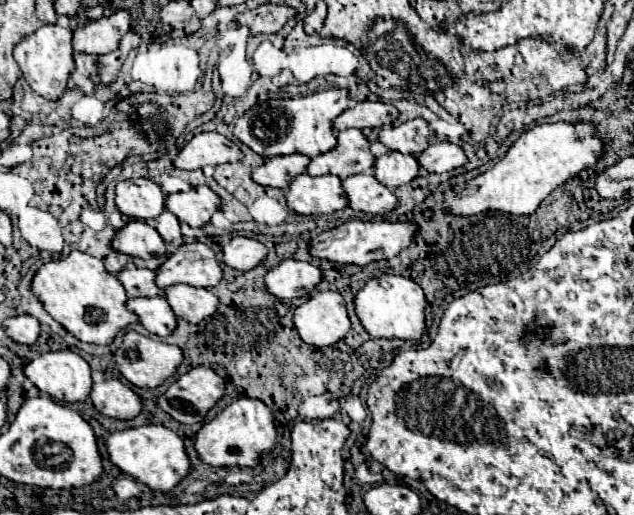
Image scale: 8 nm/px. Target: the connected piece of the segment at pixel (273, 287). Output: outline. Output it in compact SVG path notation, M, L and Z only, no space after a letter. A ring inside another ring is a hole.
M285 259L265 275L265 291L277 299L307 297L309 291L321 281L321 269L305 261Z

